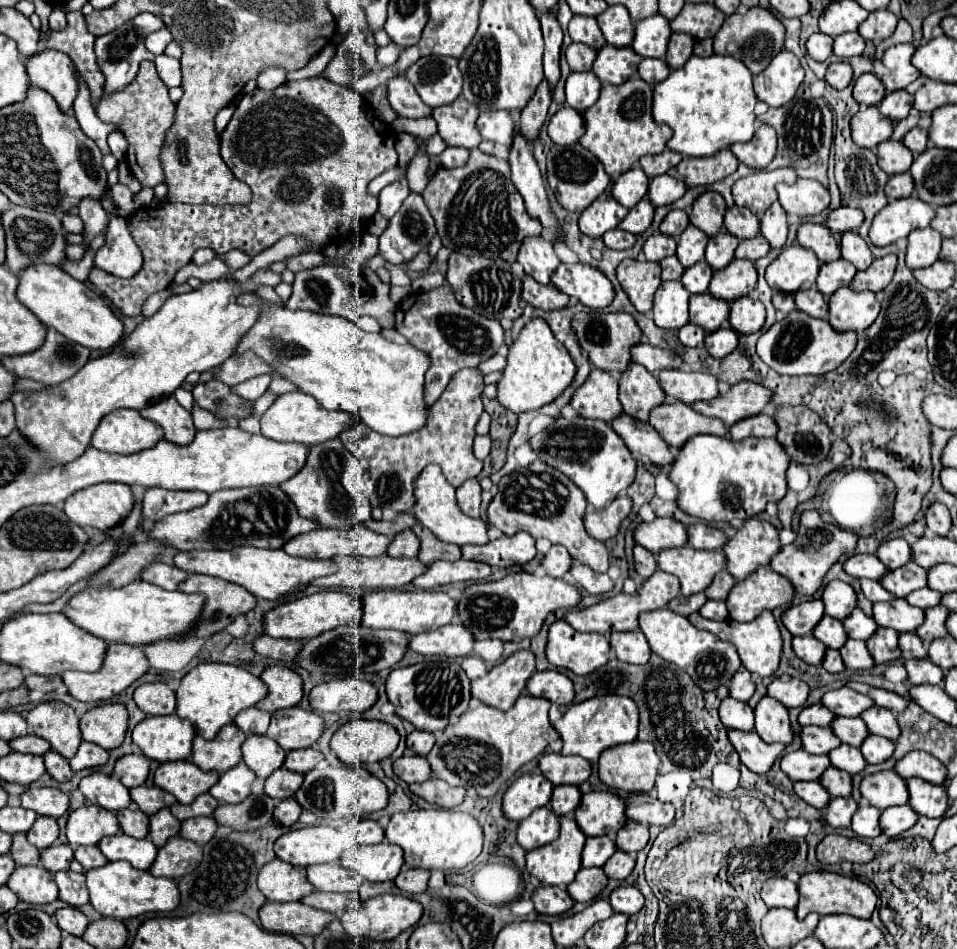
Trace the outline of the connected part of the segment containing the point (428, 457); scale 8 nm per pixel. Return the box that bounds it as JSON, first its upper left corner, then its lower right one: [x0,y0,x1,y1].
[339,369,483,511]

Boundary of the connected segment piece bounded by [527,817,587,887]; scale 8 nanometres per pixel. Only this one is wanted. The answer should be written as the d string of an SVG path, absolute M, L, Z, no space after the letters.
M561 817L561 831L551 845L527 851L527 871L545 885L569 885L581 869L581 851L587 837L571 817Z

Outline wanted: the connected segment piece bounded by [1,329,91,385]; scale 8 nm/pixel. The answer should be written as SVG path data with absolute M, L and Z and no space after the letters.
M47 329L45 343L39 349L27 353L27 355L1 357L1 365L5 365L5 369L9 369L9 373L15 373L17 377L27 377L27 379L33 379L33 381L39 381L45 385L59 385L61 381L73 377L89 361L89 355L91 355L91 351L85 349L85 345L77 345L77 343L69 341L55 329Z

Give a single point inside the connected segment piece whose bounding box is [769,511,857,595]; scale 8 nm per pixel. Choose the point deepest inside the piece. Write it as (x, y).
(818, 545)

